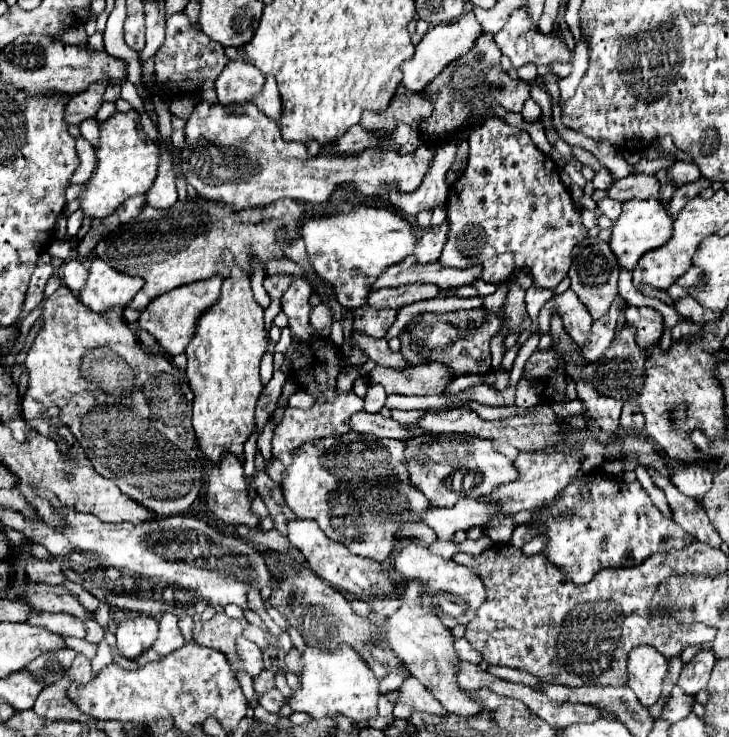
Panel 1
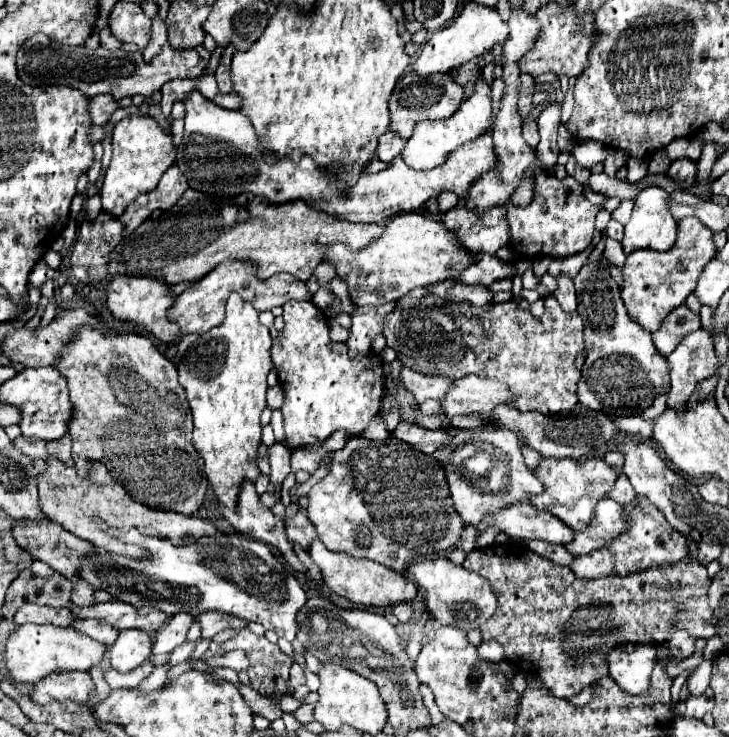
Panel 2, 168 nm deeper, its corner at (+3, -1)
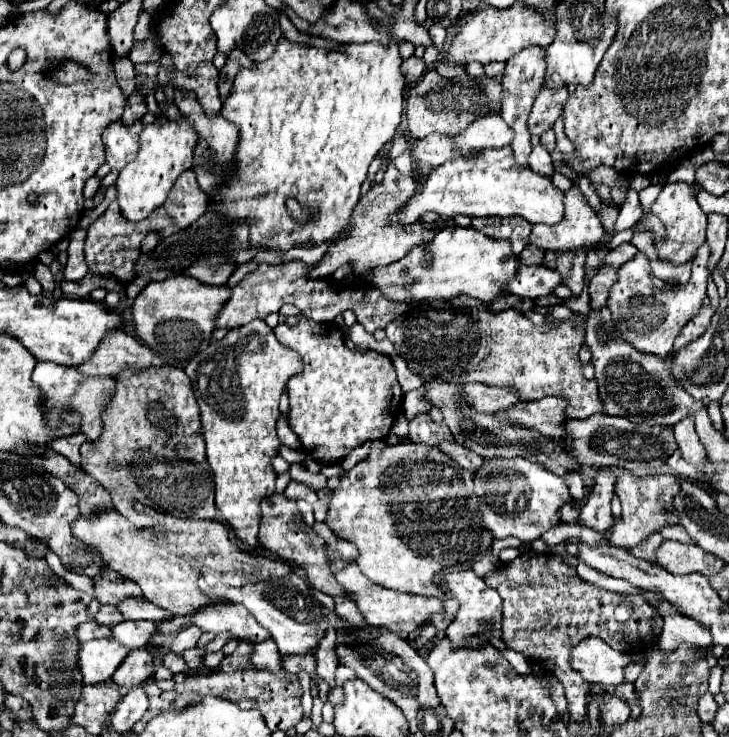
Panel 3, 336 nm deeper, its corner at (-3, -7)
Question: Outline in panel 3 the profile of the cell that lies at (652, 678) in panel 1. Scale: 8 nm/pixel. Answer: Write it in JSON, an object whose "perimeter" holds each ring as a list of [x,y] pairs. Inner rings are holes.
{"perimeter":[[[586,637],[572,649],[570,665],[588,683],[620,685],[624,683],[624,667],[628,665],[628,655],[614,651],[600,637]]]}

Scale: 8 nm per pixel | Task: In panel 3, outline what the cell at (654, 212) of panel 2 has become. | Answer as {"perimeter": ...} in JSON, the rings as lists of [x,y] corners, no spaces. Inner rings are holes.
{"perimeter":[[[666,183],[656,203],[652,205],[650,213],[656,213],[656,217],[660,217],[660,221],[664,221],[668,229],[668,241],[660,241],[660,245],[654,245],[662,261],[670,261],[674,265],[688,263],[688,259],[692,259],[698,247],[706,241],[706,215],[696,201],[696,193],[698,189],[692,189],[686,183]]]}

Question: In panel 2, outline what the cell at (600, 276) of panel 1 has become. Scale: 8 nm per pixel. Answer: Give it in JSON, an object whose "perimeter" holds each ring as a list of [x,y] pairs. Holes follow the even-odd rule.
{"perimeter":[[[604,257],[586,261],[572,281],[586,339],[586,361],[578,381],[578,401],[606,415],[634,415],[650,407],[654,397],[670,387],[670,369],[666,367],[666,359],[654,349],[650,333],[628,315],[620,287],[604,267]]]}

